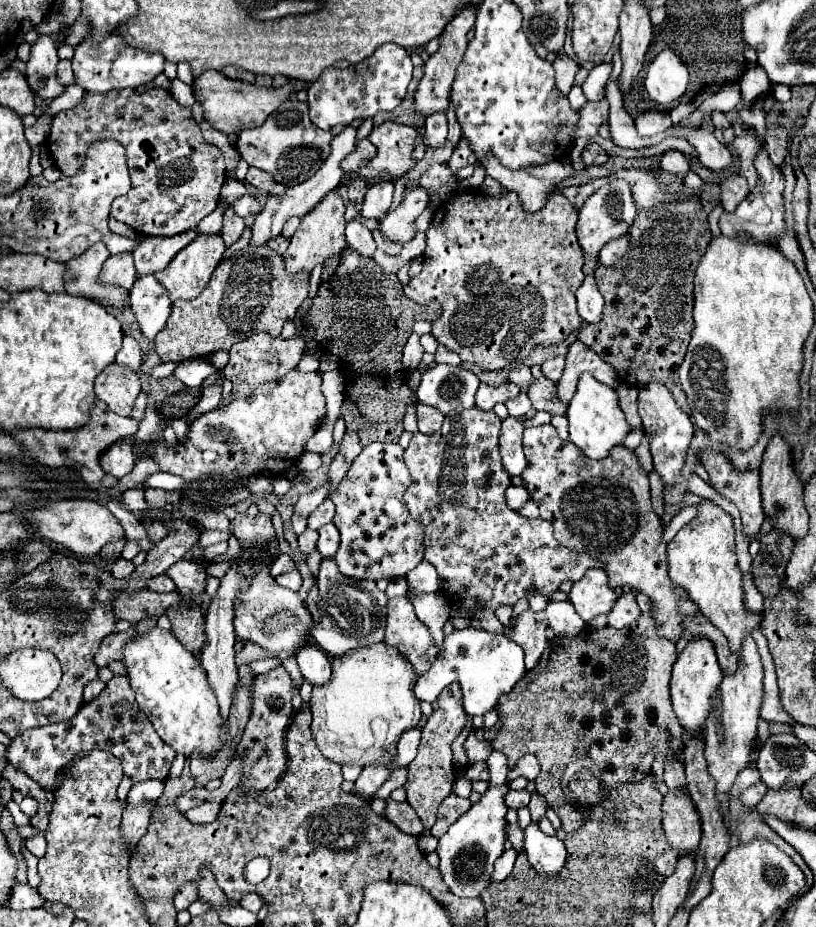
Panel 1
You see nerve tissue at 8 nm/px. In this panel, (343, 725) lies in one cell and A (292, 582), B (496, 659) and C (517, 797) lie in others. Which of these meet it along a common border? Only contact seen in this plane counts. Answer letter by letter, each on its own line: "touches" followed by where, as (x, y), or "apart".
A: apart
B: touches (414, 692)
C: apart

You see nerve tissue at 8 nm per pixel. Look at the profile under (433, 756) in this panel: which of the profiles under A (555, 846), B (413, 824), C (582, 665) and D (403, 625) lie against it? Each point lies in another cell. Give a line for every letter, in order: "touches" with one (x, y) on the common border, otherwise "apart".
A: apart
B: touches (415, 814)
C: apart
D: apart

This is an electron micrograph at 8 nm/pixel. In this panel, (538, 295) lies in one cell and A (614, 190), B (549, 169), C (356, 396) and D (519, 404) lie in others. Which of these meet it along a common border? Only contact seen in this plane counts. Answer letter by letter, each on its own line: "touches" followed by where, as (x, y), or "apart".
A: touches (576, 234)
B: touches (523, 205)
C: touches (422, 305)
D: apart

